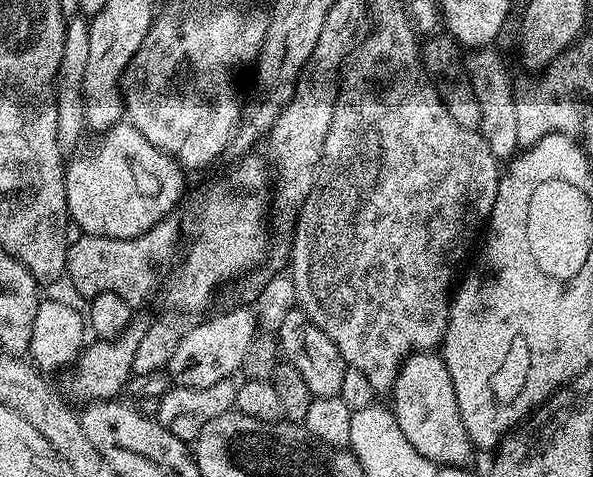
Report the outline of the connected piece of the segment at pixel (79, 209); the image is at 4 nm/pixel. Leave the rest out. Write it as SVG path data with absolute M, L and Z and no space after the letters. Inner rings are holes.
M126 119L114 125L112 129L106 130L100 137L103 138L96 143L92 153L80 152L66 162L67 211L70 220L74 224L76 221L83 228L80 230L84 234L93 237L133 239L176 212L175 204L183 197L185 170L167 153L153 147L153 143L149 143L149 139L145 139L141 131L137 131L137 127L133 127Z

